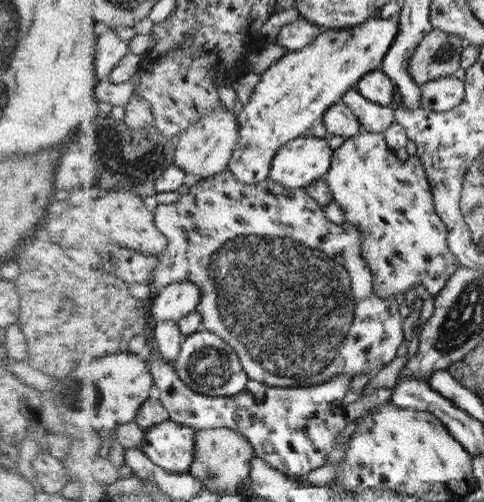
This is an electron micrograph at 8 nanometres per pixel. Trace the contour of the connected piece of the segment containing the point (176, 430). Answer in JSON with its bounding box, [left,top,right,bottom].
[141,420,197,474]

